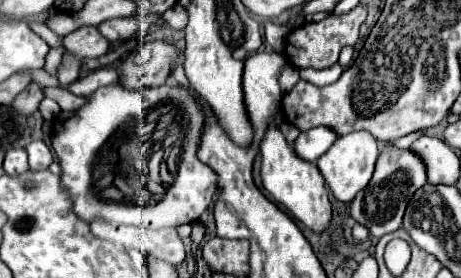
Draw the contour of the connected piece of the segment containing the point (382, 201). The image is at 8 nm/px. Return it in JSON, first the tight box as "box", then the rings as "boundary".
{"box":[349,143,427,237],"boundary":[[[385,143],[381,147],[381,155],[377,159],[371,183],[363,191],[359,191],[359,195],[355,195],[355,199],[349,205],[351,217],[357,223],[365,225],[373,237],[383,237],[387,233],[393,233],[395,229],[401,227],[401,219],[409,199],[425,183],[427,175],[423,161],[409,149],[395,149],[391,147],[391,143]]]}

